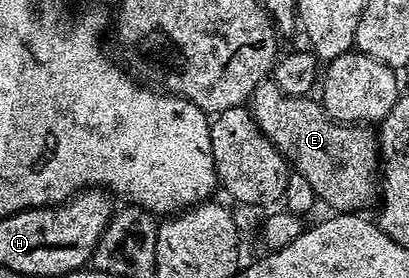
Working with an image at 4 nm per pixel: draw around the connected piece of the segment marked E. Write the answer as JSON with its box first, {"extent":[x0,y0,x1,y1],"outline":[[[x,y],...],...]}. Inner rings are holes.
{"extent":[249,77,381,213],"outline":[[[268,77],[257,85],[249,100],[251,116],[265,137],[269,137],[276,149],[296,172],[299,172],[315,190],[316,200],[328,203],[335,213],[359,213],[377,199],[377,168],[381,159],[377,154],[377,135],[370,126],[337,123],[330,119],[323,109],[322,102],[306,95],[286,95],[277,86],[274,78]]]}

